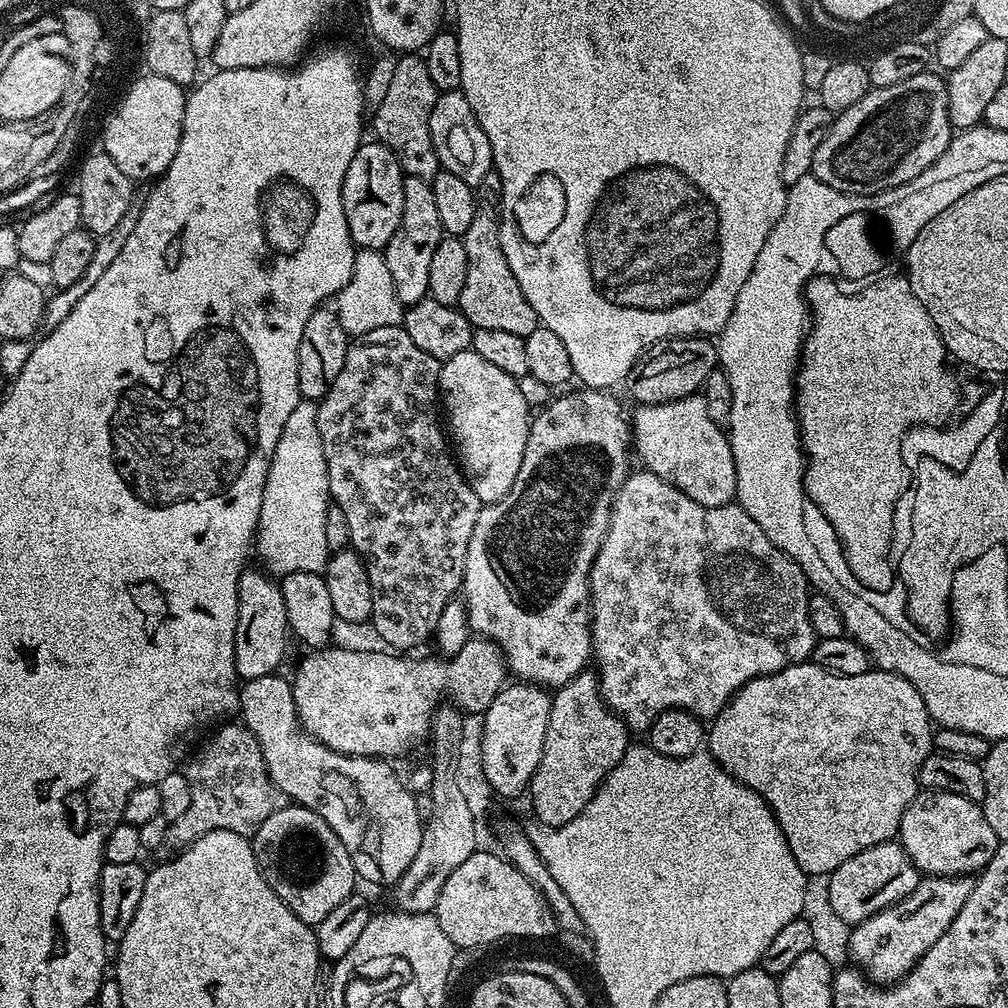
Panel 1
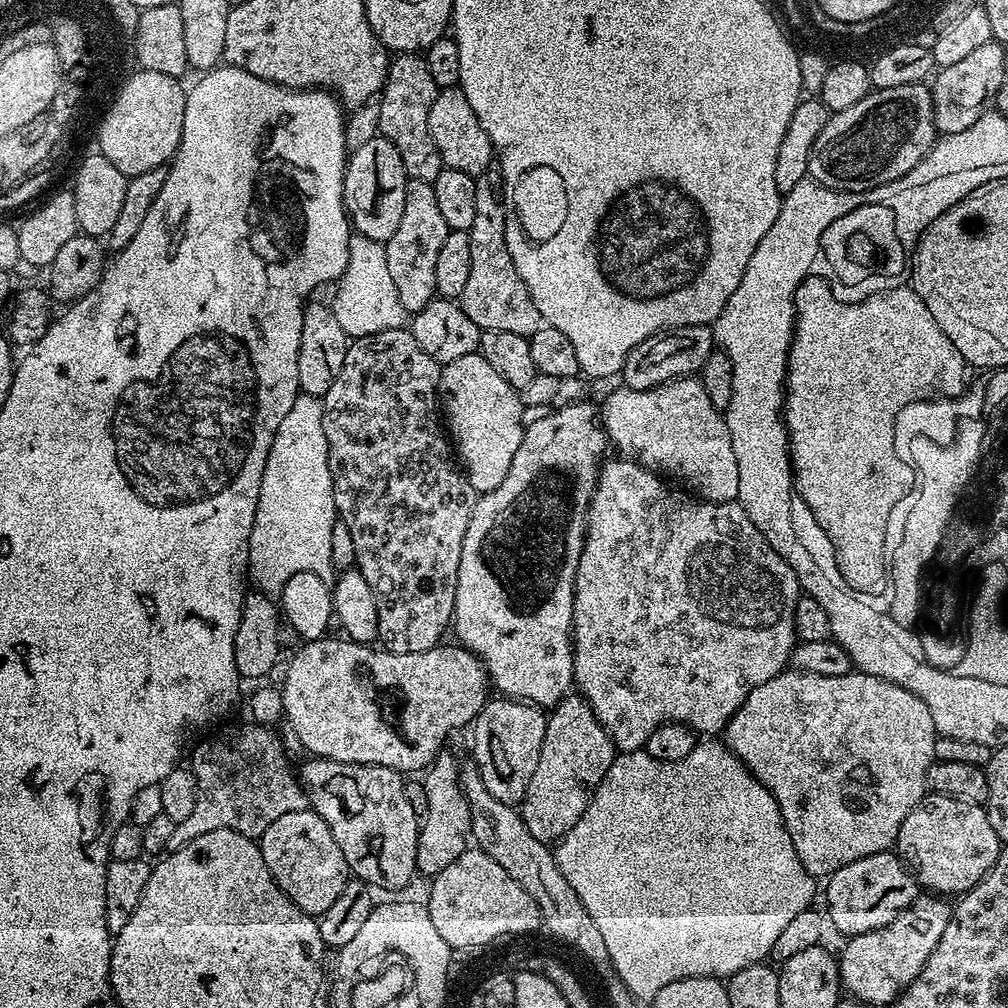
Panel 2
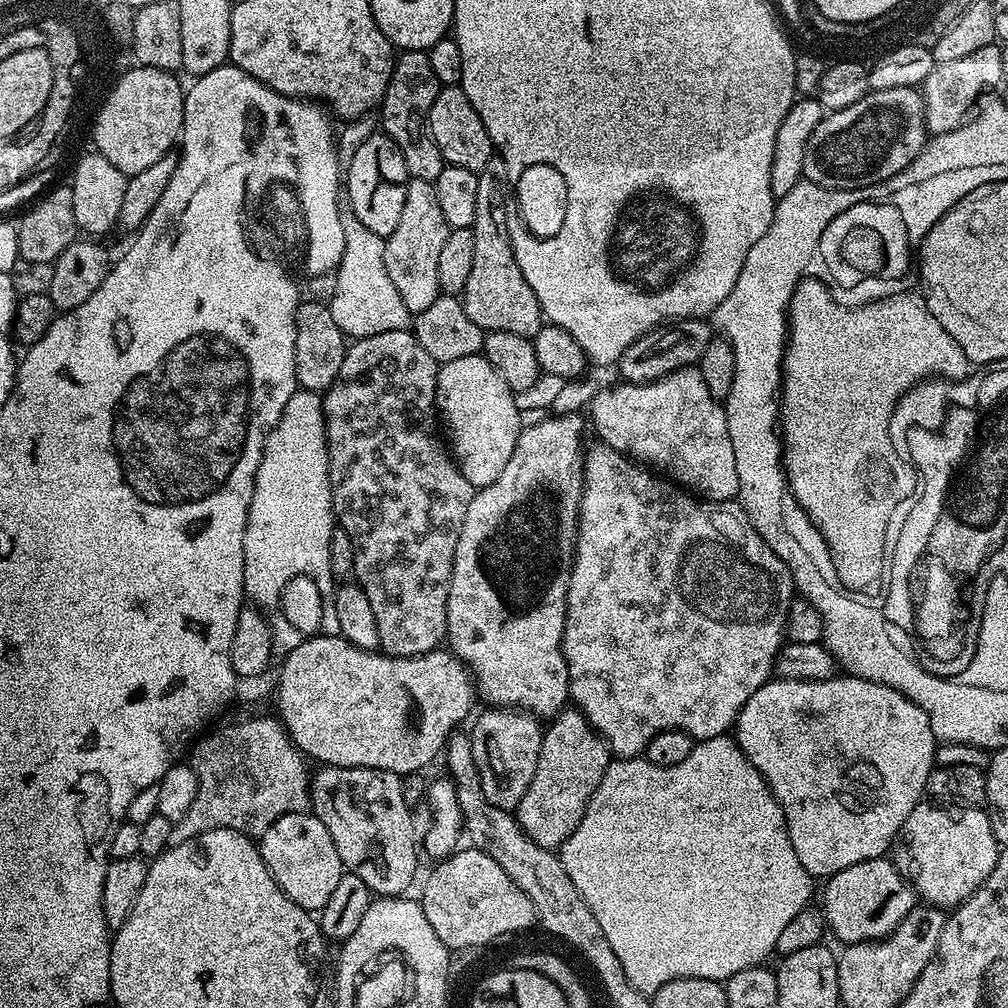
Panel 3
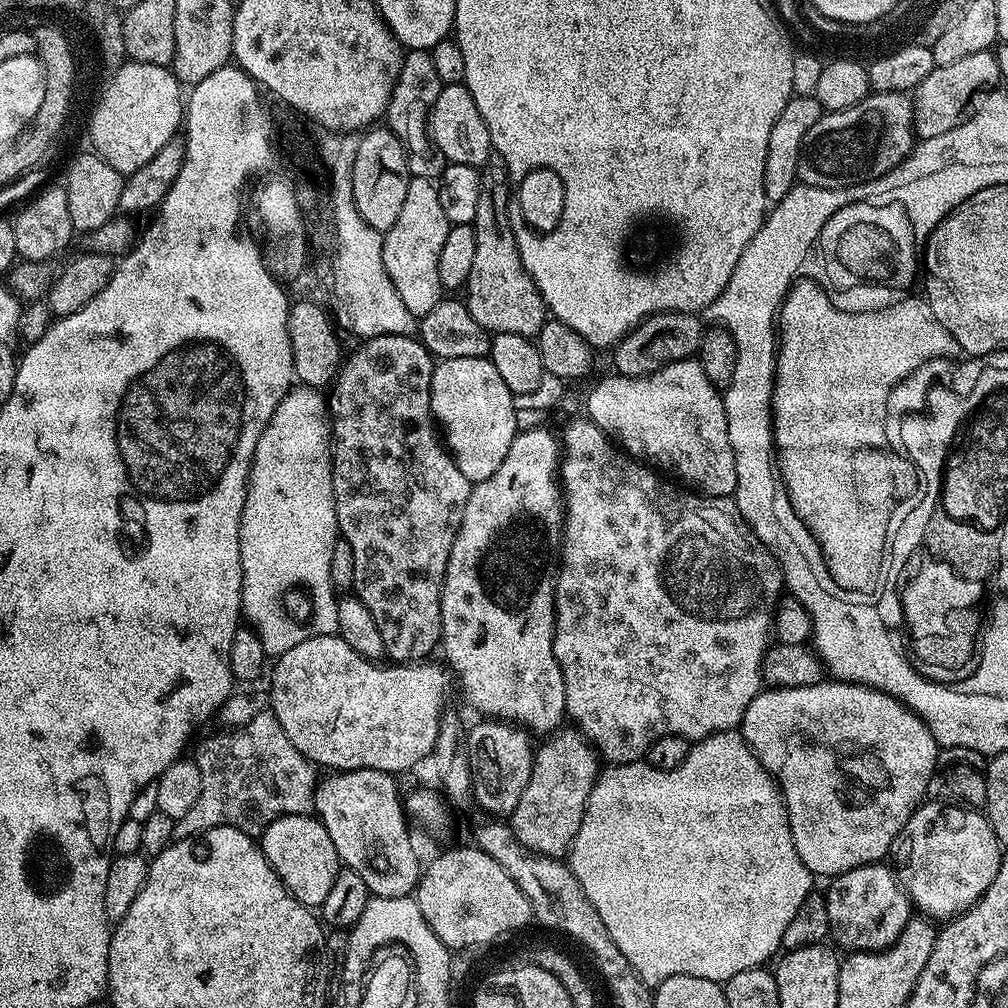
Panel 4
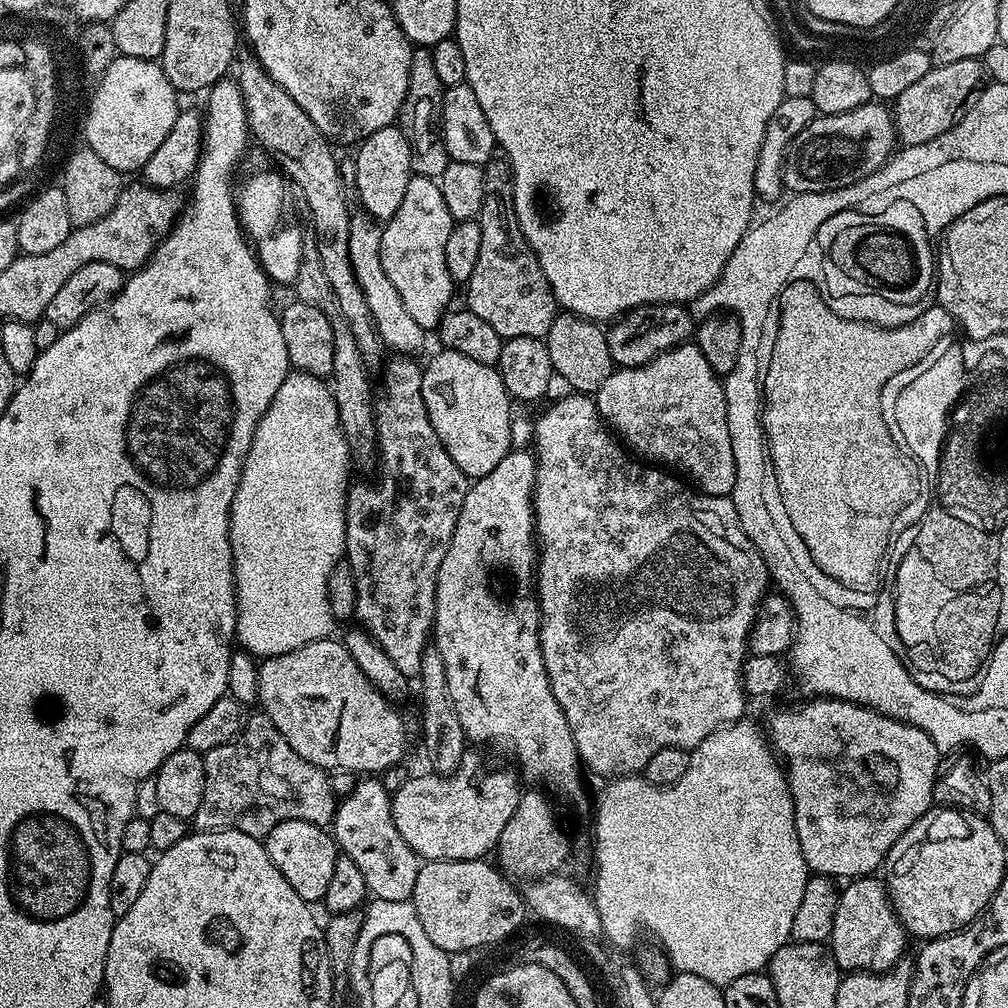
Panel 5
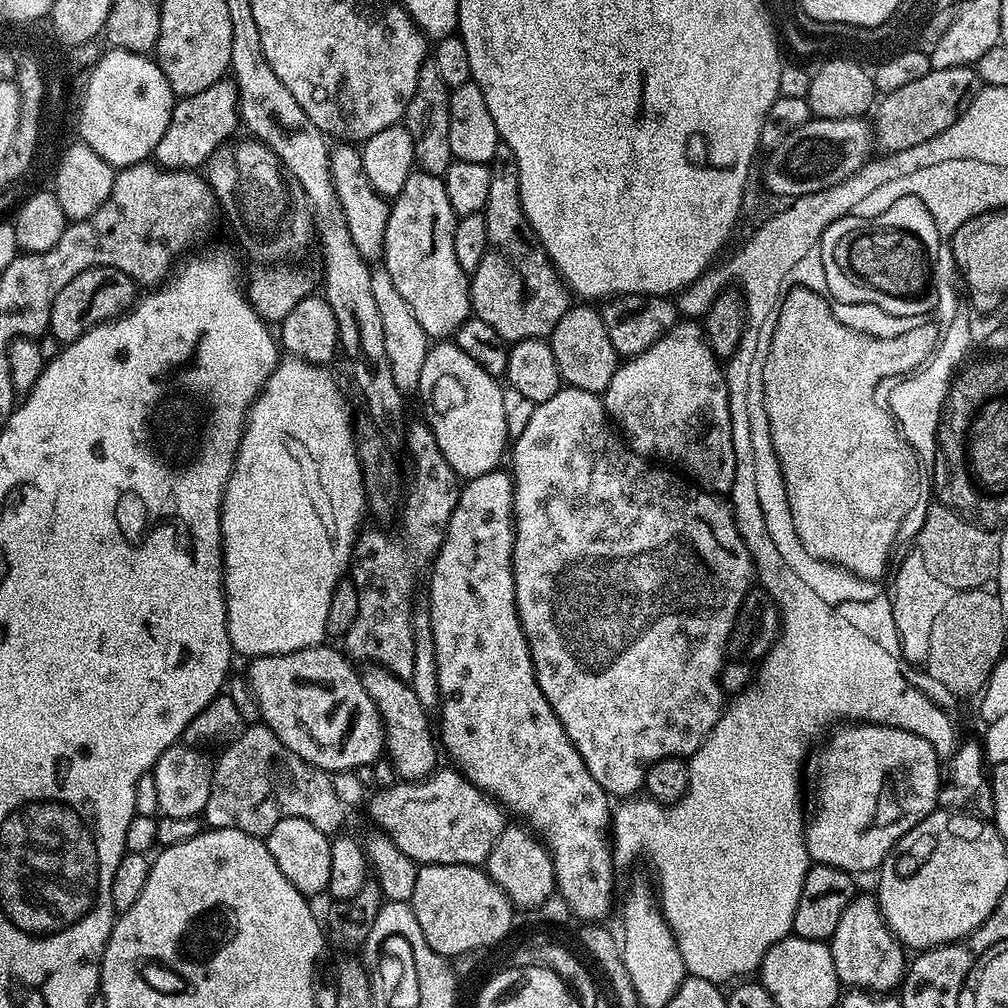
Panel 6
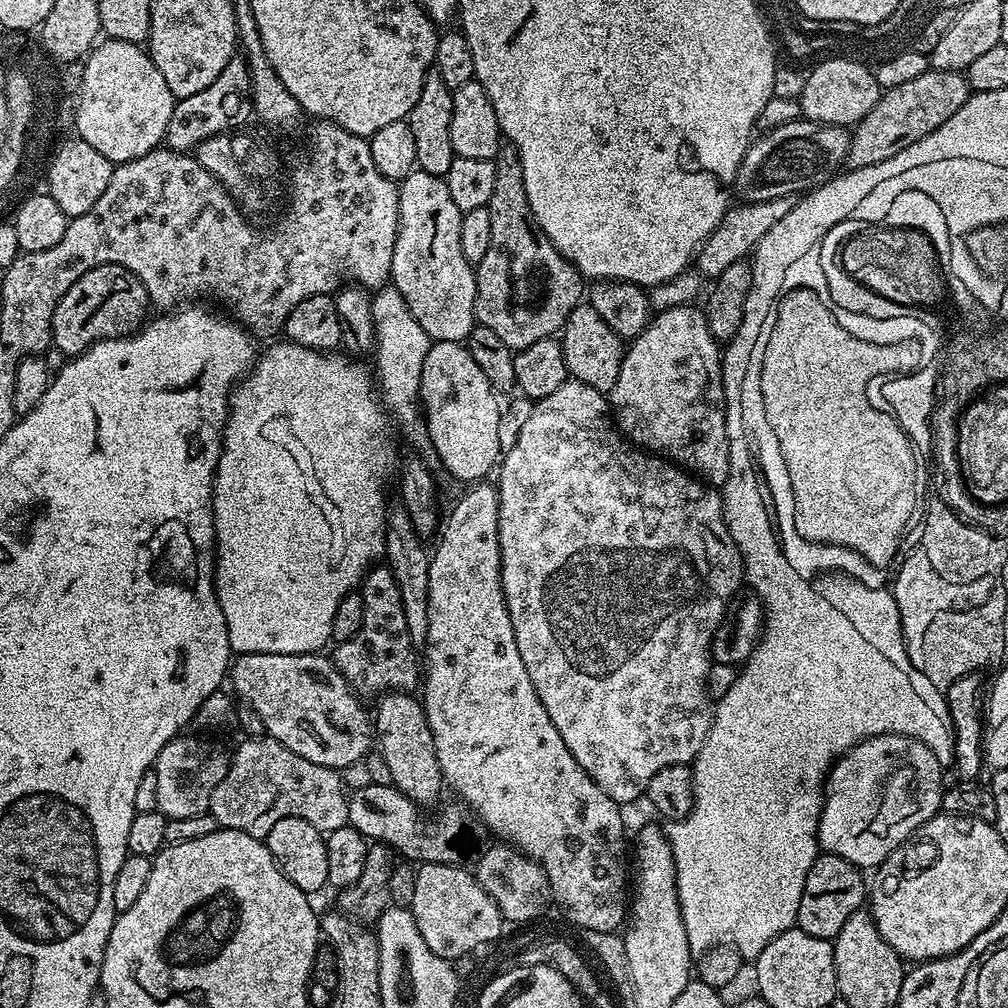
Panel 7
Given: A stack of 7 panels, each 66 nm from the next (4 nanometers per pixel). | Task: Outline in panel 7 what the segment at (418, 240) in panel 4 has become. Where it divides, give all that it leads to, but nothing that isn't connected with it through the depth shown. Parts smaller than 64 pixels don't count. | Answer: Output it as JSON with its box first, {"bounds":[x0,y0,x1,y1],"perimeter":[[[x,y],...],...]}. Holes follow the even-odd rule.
{"bounds":[391,170,478,342],"perimeter":[[[414,170],[398,184],[398,234],[394,242],[392,259],[391,287],[410,306],[410,314],[426,330],[429,341],[445,340],[446,342],[467,341],[478,321],[476,318],[476,269],[462,255],[462,241],[459,233],[462,230],[462,213],[450,198],[450,190],[442,176],[426,174]]]}

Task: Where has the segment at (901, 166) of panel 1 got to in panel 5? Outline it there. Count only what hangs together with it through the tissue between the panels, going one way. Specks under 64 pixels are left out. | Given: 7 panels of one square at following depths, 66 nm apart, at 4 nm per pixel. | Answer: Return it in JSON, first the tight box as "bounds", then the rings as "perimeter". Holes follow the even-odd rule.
{"bounds":[784,102,897,194],"perimeter":[[[869,102],[842,114],[817,115],[788,148],[784,159],[785,189],[795,194],[850,186],[878,171],[894,154],[897,144],[896,124],[887,103]]]}

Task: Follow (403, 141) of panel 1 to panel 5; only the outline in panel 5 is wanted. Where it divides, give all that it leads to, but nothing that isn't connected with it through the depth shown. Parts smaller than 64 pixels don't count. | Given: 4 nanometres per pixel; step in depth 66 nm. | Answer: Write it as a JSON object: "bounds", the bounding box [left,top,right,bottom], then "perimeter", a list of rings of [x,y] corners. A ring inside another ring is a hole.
{"bounds":[398,47,449,181],"perimeter":[[[417,47],[412,53],[410,86],[406,90],[406,98],[400,107],[398,126],[402,134],[406,134],[406,142],[410,142],[413,173],[435,181],[439,181],[442,170],[446,170],[449,162],[440,123],[440,107],[444,101],[444,89],[443,82],[438,79],[438,73],[434,71],[431,47]]]}

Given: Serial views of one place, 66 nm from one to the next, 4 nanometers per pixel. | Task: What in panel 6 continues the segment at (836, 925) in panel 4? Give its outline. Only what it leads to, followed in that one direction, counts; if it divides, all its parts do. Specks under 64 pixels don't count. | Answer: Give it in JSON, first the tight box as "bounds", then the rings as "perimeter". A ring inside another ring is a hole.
{"bounds":[830,895,906,994],"perimeter":[[[875,895],[852,897],[846,910],[842,910],[842,918],[838,918],[838,930],[834,930],[830,947],[834,970],[845,989],[863,990],[868,994],[888,994],[899,989],[906,971],[906,949],[888,929]]]}

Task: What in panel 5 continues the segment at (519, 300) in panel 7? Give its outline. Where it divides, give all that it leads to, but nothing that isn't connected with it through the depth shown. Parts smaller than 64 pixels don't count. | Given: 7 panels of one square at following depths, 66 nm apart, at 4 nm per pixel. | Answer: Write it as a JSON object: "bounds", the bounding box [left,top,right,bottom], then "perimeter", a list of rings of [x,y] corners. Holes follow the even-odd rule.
{"bounds":[466,154,558,340],"perimeter":[[[500,154],[483,165],[483,169],[486,194],[482,198],[482,210],[478,217],[482,226],[482,247],[474,274],[470,274],[466,282],[466,307],[478,314],[478,318],[490,322],[490,326],[494,326],[494,330],[498,330],[505,340],[523,336],[539,340],[547,337],[558,315],[558,305],[534,250],[522,234],[522,226],[514,210],[512,164],[507,156]]]}

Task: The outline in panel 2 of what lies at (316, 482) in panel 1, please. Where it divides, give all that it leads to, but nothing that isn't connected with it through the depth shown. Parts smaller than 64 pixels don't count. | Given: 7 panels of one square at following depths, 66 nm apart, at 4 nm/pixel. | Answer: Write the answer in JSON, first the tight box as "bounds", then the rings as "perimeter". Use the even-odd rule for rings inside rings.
{"bounds":[248,396,337,594],"perimeter":[[[319,396],[296,397],[294,406],[286,410],[286,418],[274,434],[274,442],[268,451],[266,466],[262,474],[262,486],[258,494],[258,506],[254,514],[254,526],[248,539],[248,571],[257,589],[265,594],[279,594],[284,584],[294,574],[309,572],[318,574],[326,582],[334,576],[332,559],[330,558],[330,534],[337,520],[334,506],[334,486],[328,465],[328,447],[326,433],[322,430],[323,399]]]}

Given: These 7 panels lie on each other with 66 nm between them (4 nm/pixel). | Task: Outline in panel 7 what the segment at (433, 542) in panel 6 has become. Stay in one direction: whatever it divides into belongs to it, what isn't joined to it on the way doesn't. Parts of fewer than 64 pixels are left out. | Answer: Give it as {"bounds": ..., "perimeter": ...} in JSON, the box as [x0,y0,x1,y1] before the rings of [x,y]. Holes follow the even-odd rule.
{"bounds":[330,567,422,698],"perimeter":[[[373,567],[358,589],[364,600],[362,630],[358,630],[354,638],[336,644],[333,652],[330,652],[332,663],[346,678],[352,691],[364,698],[376,698],[386,692],[412,694],[417,691],[422,680],[418,648],[410,642],[410,630],[406,630],[406,614],[402,614],[402,594],[398,594],[391,567],[380,567]]]}

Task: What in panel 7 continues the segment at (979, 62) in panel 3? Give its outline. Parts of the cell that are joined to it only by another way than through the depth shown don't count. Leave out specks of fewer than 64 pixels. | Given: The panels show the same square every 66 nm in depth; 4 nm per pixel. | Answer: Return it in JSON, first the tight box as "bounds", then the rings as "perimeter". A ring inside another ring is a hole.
{"bounds":[847,70,969,169],"perimeter":[[[935,70],[918,74],[918,78],[905,82],[902,86],[887,89],[880,101],[872,107],[870,114],[866,114],[866,118],[859,120],[851,129],[852,141],[848,147],[847,167],[854,169],[874,166],[878,162],[894,158],[898,150],[914,146],[918,138],[926,138],[926,134],[938,130],[946,118],[951,118],[958,110],[962,110],[969,95],[968,77],[965,73]]]}

